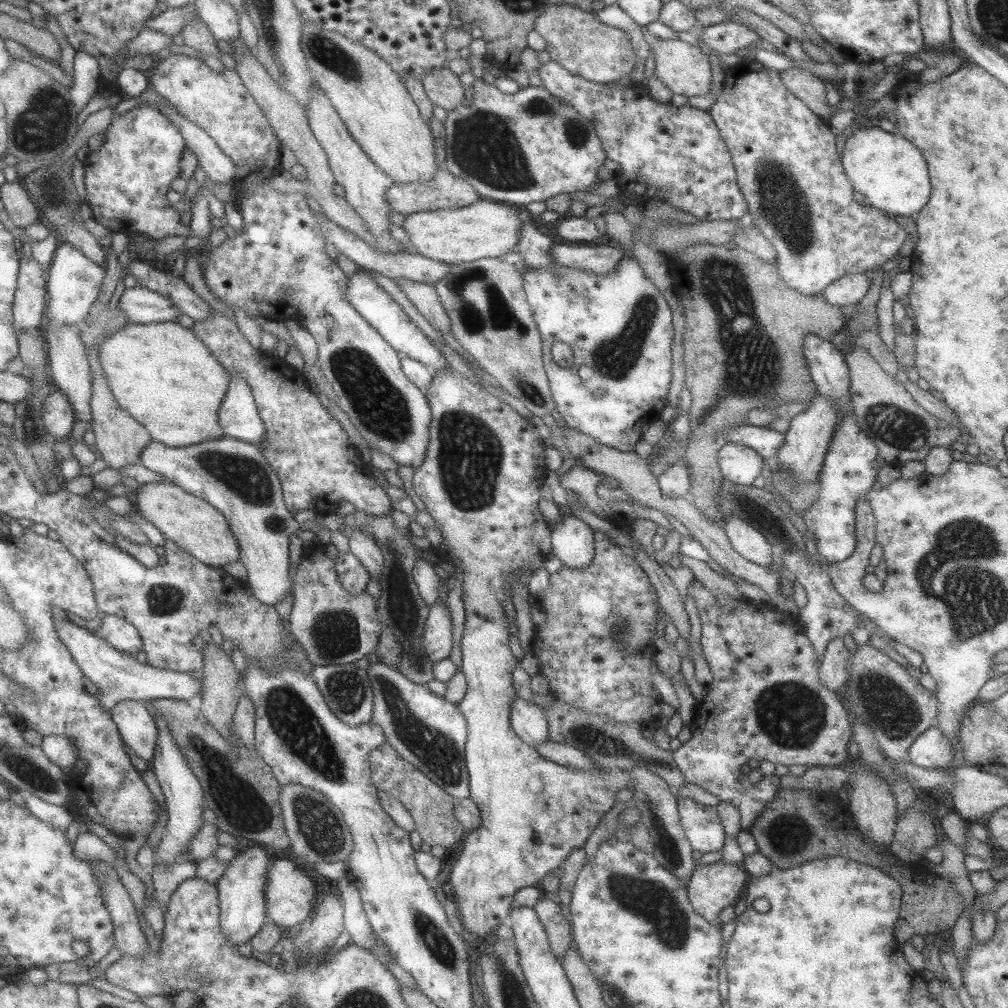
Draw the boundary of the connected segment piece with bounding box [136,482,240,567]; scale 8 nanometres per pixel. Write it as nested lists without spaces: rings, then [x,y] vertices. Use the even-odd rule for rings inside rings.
[[[164,482],[142,485],[137,491],[140,516],[156,526],[166,540],[175,542],[184,552],[211,567],[239,561],[238,541],[232,534],[223,512],[216,510],[208,501],[186,492],[183,488]]]

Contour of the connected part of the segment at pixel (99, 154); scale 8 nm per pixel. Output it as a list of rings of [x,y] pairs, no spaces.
[[[142,104],[117,115],[113,113],[110,126],[105,132],[106,140],[100,148],[91,150],[84,160],[85,185],[88,205],[93,211],[93,219],[111,232],[124,234],[144,234],[151,239],[164,239],[166,236],[190,236],[192,230],[182,226],[180,213],[170,206],[167,194],[170,184],[180,177],[180,163],[183,150],[187,146],[184,137],[175,124],[151,104]]]

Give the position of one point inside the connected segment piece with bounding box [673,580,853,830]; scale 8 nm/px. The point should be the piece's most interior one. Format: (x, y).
(766, 702)

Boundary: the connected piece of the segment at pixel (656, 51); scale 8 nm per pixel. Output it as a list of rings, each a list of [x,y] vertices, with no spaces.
[[[646,27],[643,29],[646,45],[650,45],[652,54],[655,56],[655,76],[666,88],[669,88],[673,94],[682,94],[687,97],[705,95],[710,91],[712,71],[708,55],[704,54],[699,47],[682,39],[664,39],[650,33]]]

